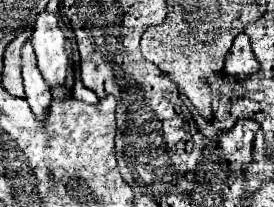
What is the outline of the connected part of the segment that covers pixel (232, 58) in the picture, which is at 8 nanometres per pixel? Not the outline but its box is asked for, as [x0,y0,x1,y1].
[224,33,258,75]

